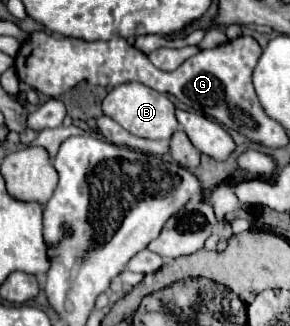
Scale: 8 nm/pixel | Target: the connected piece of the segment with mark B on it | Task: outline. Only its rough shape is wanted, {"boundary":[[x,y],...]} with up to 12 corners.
{"boundary":[[137,81],[113,87],[101,109],[145,139],[179,127],[165,93]]}

